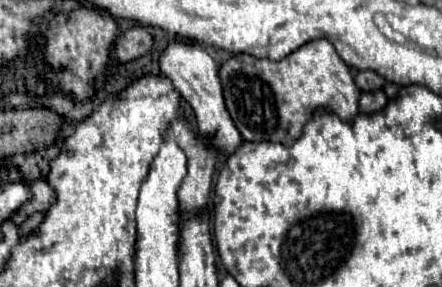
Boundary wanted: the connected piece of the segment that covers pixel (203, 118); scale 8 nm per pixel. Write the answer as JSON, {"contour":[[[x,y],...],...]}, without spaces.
{"contour":[[[171,42],[167,46],[167,50],[163,52],[159,66],[161,66],[161,74],[167,76],[173,84],[173,88],[191,104],[197,124],[199,124],[199,132],[205,138],[211,138],[211,144],[217,150],[233,154],[235,148],[243,142],[243,138],[225,108],[223,94],[221,94],[221,82],[217,80],[217,64],[213,62],[213,58],[197,44],[189,46],[189,44],[181,44],[181,42]]]}

